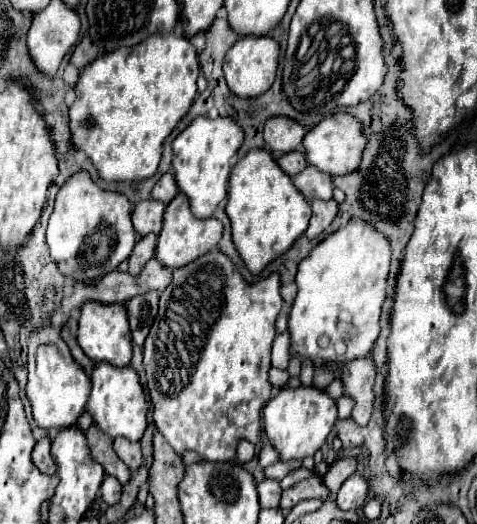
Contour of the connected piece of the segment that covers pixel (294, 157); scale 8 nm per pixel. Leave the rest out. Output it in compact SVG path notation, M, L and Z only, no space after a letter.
M292 150L292 152L286 152L286 154L280 154L276 158L276 162L280 164L280 168L290 174L290 176L296 176L298 172L302 172L306 166L308 166L308 160L306 160L306 154L304 150Z

